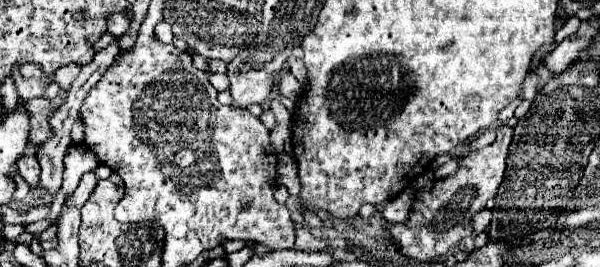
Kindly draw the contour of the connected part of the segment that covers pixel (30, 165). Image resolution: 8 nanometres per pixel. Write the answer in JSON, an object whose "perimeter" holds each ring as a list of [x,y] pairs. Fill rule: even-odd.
{"perimeter":[[[23,154],[17,160],[17,168],[19,168],[19,174],[27,180],[27,184],[31,188],[39,186],[39,162],[37,162],[35,154]]]}

